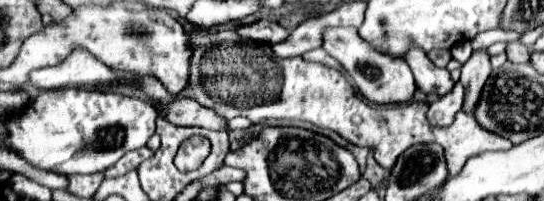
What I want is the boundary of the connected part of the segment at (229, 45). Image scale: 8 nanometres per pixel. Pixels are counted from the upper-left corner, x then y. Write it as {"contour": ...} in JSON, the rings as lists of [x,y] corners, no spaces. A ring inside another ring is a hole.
{"contour":[[[200,35],[196,39],[190,39],[190,47],[194,51],[192,57],[192,69],[190,69],[190,87],[186,91],[182,91],[180,95],[170,95],[166,93],[166,89],[160,85],[158,79],[154,77],[134,77],[142,83],[144,91],[148,95],[152,95],[158,103],[170,103],[174,99],[180,97],[190,97],[196,99],[198,103],[218,109],[218,113],[228,119],[232,117],[248,117],[254,125],[262,125],[266,121],[272,119],[288,119],[288,121],[308,121],[316,127],[322,129],[330,129],[334,133],[338,133],[342,139],[346,139],[348,143],[356,145],[356,147],[368,147],[370,151],[374,151],[374,159],[378,165],[382,165],[384,169],[392,169],[398,155],[402,151],[406,151],[412,145],[418,143],[438,143],[444,149],[444,159],[448,165],[448,175],[454,177],[462,171],[464,163],[478,155],[478,153],[486,153],[486,151],[498,151],[498,149],[510,149],[512,143],[504,137],[498,137],[496,133],[490,133],[486,129],[482,129],[472,115],[466,115],[464,111],[460,111],[454,119],[452,125],[448,127],[436,127],[430,125],[426,119],[426,111],[430,107],[430,101],[410,101],[404,105],[396,105],[396,107],[372,107],[368,105],[368,101],[364,101],[362,97],[358,97],[354,93],[354,87],[344,79],[342,73],[338,73],[336,69],[330,69],[322,63],[308,63],[302,57],[292,57],[292,59],[272,59],[270,55],[258,55],[258,53],[250,53],[246,49],[248,43],[242,43],[238,39],[234,41],[224,41],[218,39],[216,35]]]}

